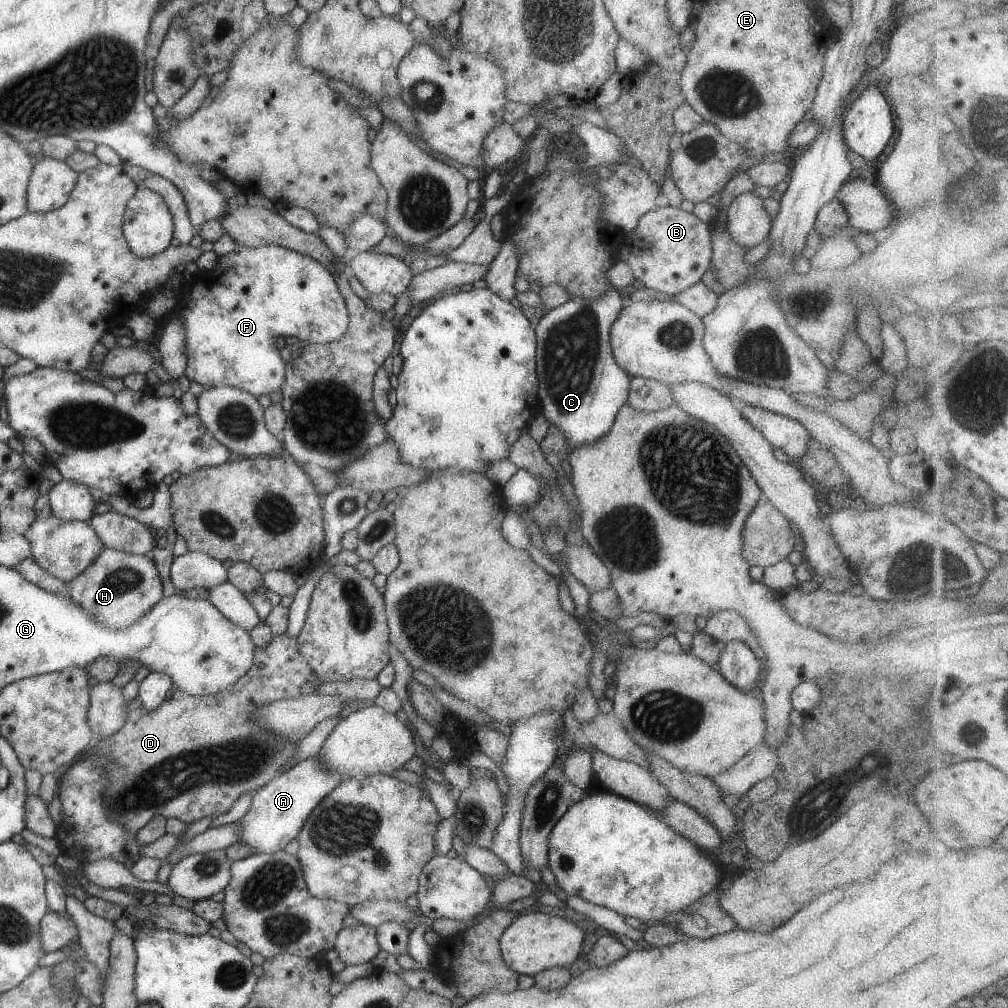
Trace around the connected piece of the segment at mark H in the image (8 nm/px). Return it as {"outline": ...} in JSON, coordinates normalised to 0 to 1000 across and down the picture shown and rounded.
{"outline":[[[102,543],[92,555],[92,558],[68,575],[65,581],[66,591],[72,597],[84,603],[83,606],[93,612],[100,621],[109,624],[123,624],[130,621],[130,618],[161,594],[158,569],[154,564],[154,559],[149,554],[144,553],[144,551],[133,551],[106,543]]]}

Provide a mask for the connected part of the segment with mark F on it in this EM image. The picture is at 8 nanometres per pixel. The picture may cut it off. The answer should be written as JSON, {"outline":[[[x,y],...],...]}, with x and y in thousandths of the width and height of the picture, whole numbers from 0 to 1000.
{"outline":[[[269,242],[258,245],[242,245],[235,243],[233,248],[215,255],[211,268],[196,268],[193,272],[188,274],[187,279],[182,278],[181,283],[175,290],[176,302],[174,312],[181,313],[181,320],[183,321],[185,365],[182,371],[188,378],[189,377],[198,381],[201,386],[212,383],[230,383],[250,391],[253,395],[258,391],[267,391],[267,389],[278,386],[278,383],[281,381],[281,376],[283,375],[283,360],[277,354],[277,346],[273,344],[273,336],[275,333],[289,332],[308,340],[332,339],[332,337],[338,335],[338,332],[342,329],[345,322],[343,302],[330,279],[329,272],[312,256],[277,243]]]}

